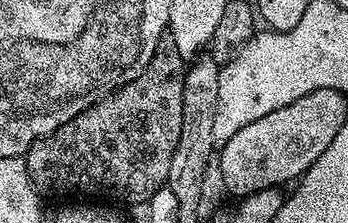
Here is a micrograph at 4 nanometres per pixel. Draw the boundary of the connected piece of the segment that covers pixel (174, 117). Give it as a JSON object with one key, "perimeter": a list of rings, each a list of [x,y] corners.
{"perimeter":[[[165,34],[152,53],[152,61],[132,81],[128,81],[112,94],[105,95],[99,103],[84,109],[72,121],[60,125],[50,135],[37,139],[24,156],[30,179],[39,192],[59,191],[70,197],[93,197],[98,201],[113,201],[115,204],[145,204],[160,188],[167,186],[168,169],[172,165],[172,153],[180,141],[180,125],[184,113],[184,81],[188,60],[180,57],[176,41]]]}

